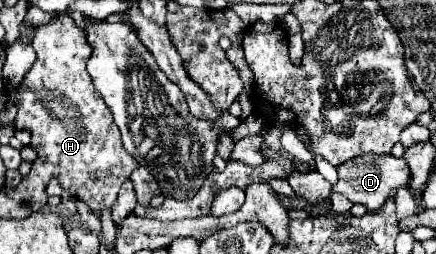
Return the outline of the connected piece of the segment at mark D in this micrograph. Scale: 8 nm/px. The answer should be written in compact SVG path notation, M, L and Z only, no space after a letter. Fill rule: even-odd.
M364 154L356 156L338 168L338 182L332 184L334 194L346 196L350 202L360 202L368 210L376 210L384 204L386 198L392 198L396 194L396 188L406 188L408 186L408 176L410 168L404 162L404 158L394 158L392 154Z

